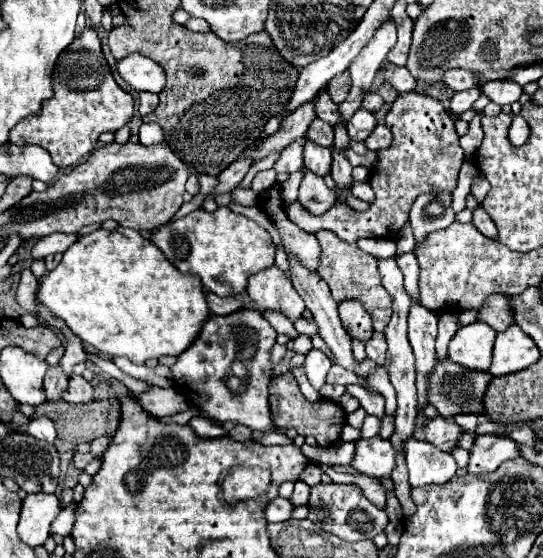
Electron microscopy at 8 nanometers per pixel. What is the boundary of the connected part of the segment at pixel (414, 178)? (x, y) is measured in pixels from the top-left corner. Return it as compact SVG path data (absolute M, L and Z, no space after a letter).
M416 91L398 95L390 113L386 115L386 125L394 133L394 141L388 149L378 151L378 163L370 179L376 195L372 205L366 211L354 211L350 205L344 205L344 201L338 199L336 205L324 213L324 217L312 217L300 205L300 201L292 201L286 207L290 221L308 233L316 233L320 229L334 231L342 241L348 243L356 243L358 239L394 241L400 229L408 223L410 207L420 193L452 193L456 189L464 151L458 143L460 137L454 129L454 119L440 101Z

